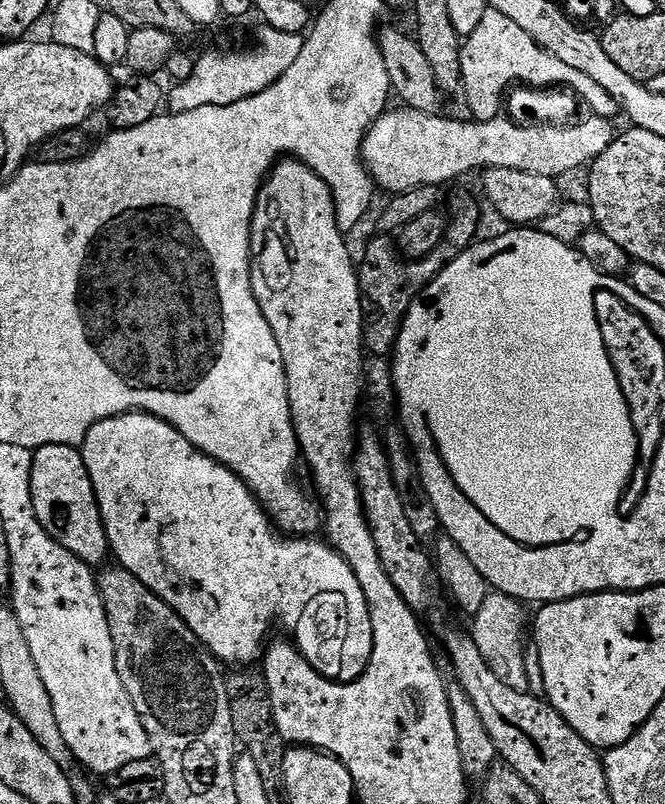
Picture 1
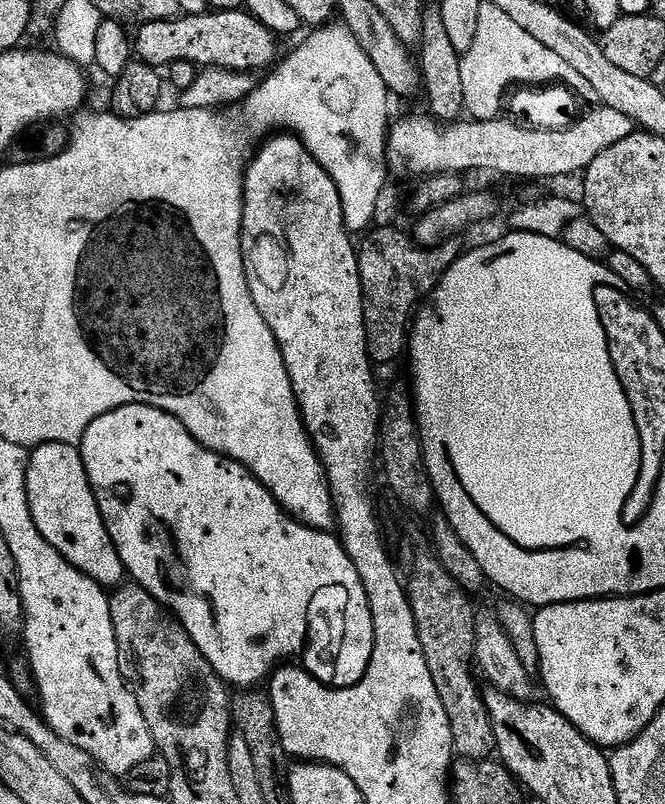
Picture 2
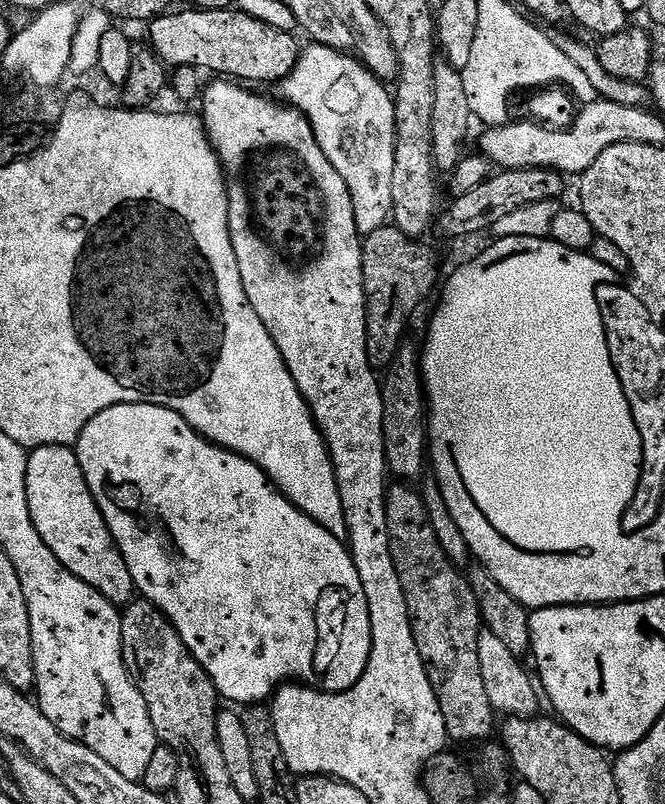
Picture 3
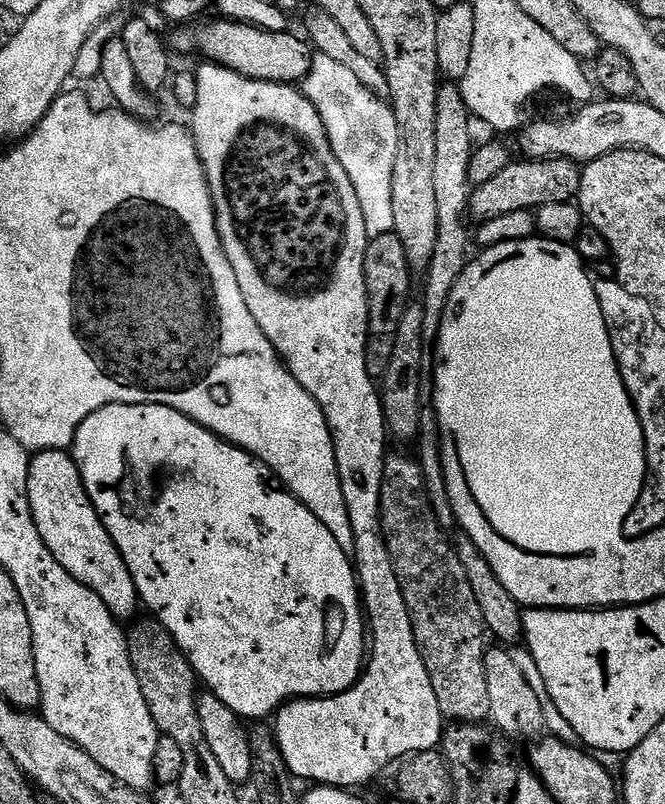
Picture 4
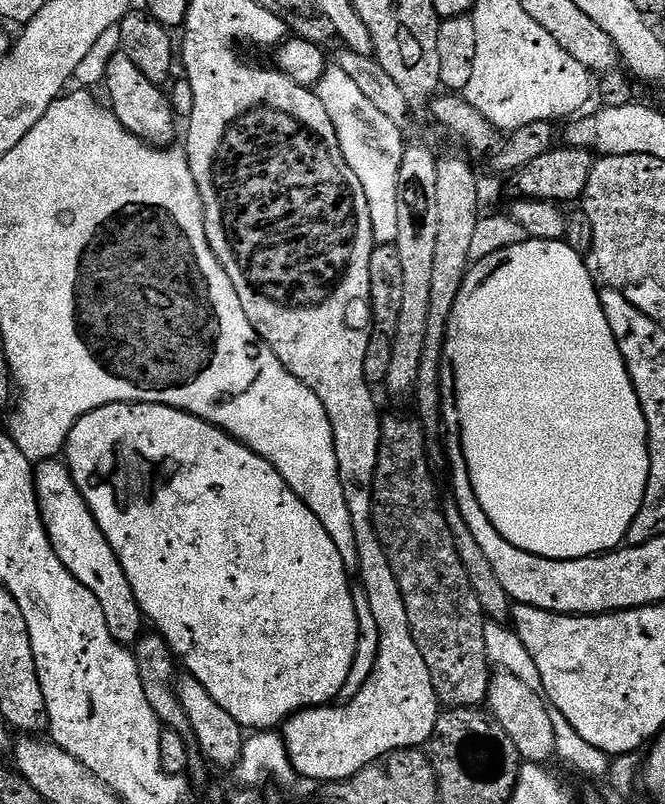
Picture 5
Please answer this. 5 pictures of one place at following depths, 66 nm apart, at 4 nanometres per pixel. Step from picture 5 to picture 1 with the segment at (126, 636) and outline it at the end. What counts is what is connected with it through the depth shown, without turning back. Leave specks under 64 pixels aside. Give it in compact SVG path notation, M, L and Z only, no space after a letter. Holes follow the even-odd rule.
M51 444L35 449L30 470L30 494L34 502L34 514L38 514L42 530L46 530L46 534L50 534L58 546L66 546L70 554L89 566L103 565L103 560L109 559L108 535L98 510L94 482L90 482L84 454L79 447Z

